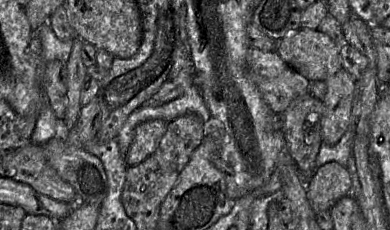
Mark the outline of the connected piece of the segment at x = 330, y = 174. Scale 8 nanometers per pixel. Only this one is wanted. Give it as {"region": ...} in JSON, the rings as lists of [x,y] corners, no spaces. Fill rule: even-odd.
{"region":[[[329,161],[315,170],[307,181],[307,196],[312,209],[319,213],[330,210],[352,190],[351,174],[347,166]]]}

